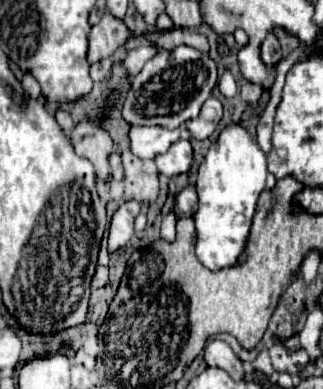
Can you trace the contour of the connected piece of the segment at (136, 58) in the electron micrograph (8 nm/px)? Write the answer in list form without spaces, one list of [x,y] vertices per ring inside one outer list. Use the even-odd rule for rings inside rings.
[[[144,44],[144,46],[128,50],[128,54],[126,54],[124,62],[122,62],[124,68],[126,68],[126,74],[130,78],[134,78],[142,70],[144,62],[148,62],[154,54],[156,54],[156,46],[152,46],[152,44]]]

